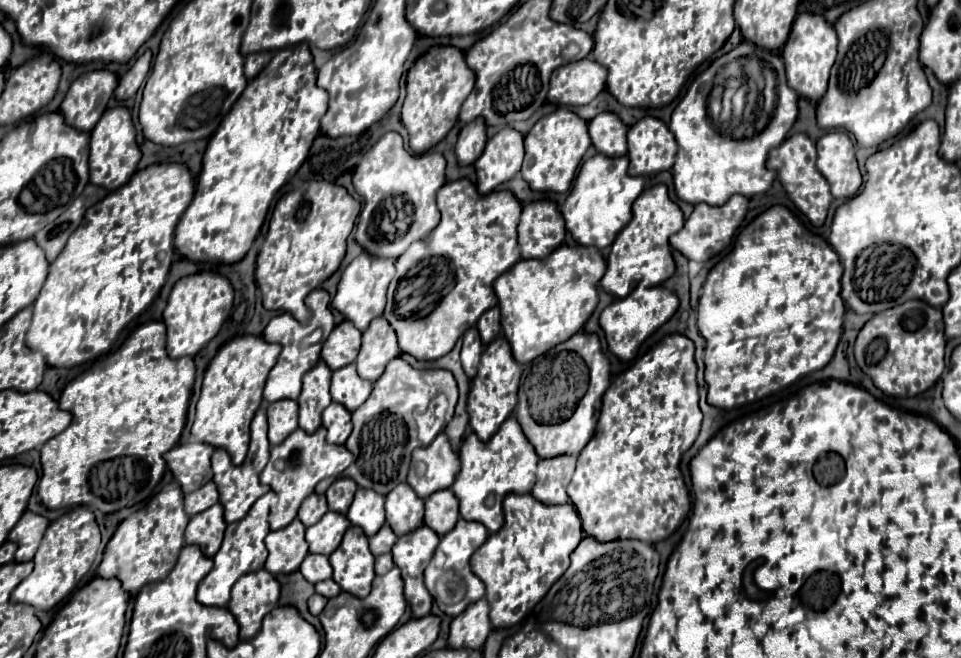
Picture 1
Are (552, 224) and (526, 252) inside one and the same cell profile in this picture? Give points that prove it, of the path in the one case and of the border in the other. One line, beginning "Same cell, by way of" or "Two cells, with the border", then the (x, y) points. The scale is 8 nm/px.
Same cell, by way of (558, 239), (545, 242), (541, 248)

